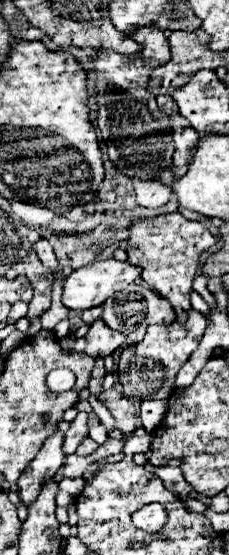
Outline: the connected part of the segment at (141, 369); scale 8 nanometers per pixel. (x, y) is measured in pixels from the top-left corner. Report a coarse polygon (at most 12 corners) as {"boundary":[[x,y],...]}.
{"boundary":[[206,316],[150,326],[122,350],[128,398],[168,398],[198,348]]}

